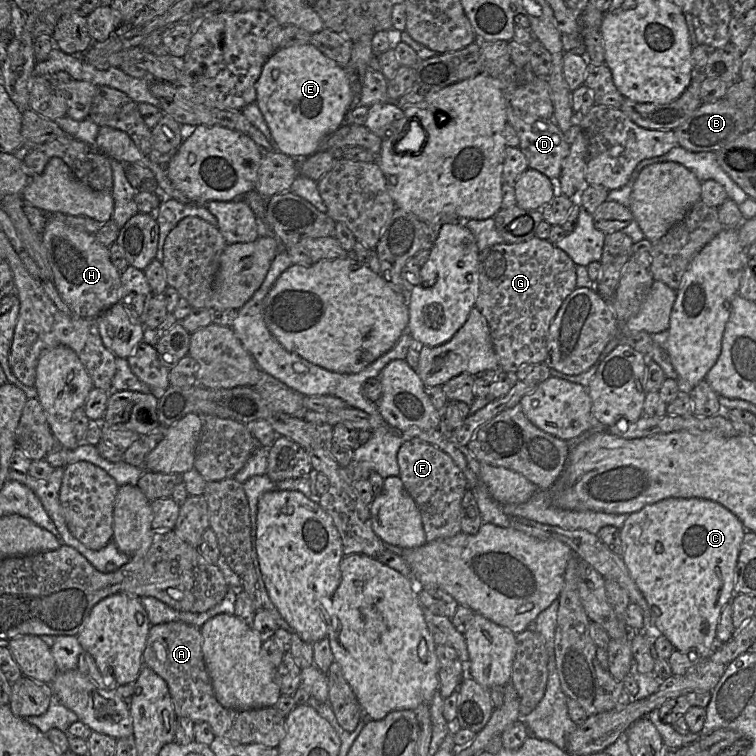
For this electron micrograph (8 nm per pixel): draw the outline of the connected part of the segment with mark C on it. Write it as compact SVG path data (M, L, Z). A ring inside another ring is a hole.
M666 498L659 502L648 504L641 510L627 516L620 529L620 538L622 543L621 557L635 584L647 601L650 610L652 609L652 606L657 606L658 609L661 610L659 616L656 616L653 612L651 612L652 629L658 634L665 636L673 645L674 650L678 650L683 653L696 651L696 653L703 659L708 659L708 657L716 650L716 629L724 605L730 602L734 596L735 569L744 534L744 526L735 514L721 504L707 499Z

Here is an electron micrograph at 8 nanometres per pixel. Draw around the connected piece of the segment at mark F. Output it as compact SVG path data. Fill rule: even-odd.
M412 438L401 445L397 460L399 478L420 510L426 541L450 538L460 533L461 502L468 485L453 459L437 447L419 438Z

